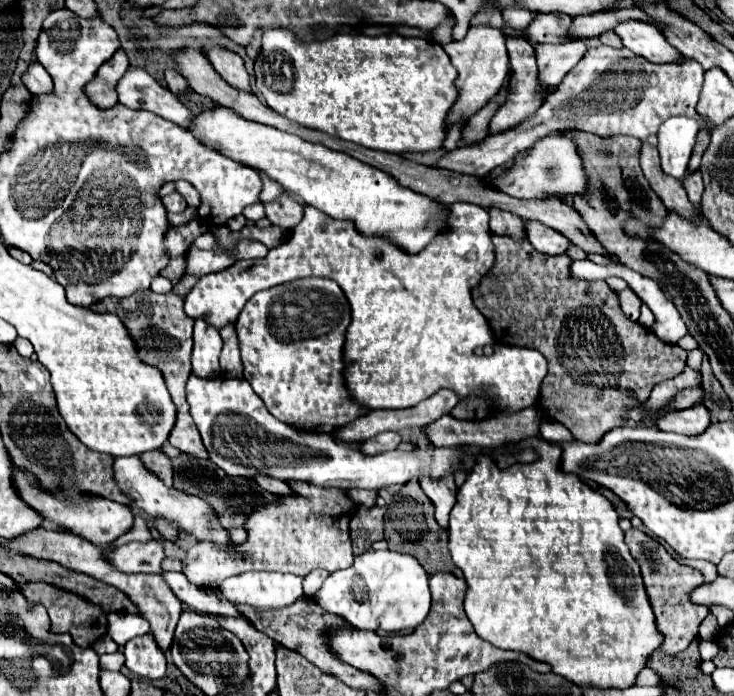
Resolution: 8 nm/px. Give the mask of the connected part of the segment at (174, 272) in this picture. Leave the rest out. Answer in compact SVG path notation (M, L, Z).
M180 255L180 257L174 257L174 259L170 259L168 267L166 267L164 271L160 271L160 275L176 283L176 281L178 281L178 279L180 279L180 277L184 275L184 255Z

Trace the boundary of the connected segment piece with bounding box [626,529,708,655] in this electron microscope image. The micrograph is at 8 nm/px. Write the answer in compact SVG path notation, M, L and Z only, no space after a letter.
M640 529L626 531L626 545L642 569L642 579L644 579L644 587L646 587L654 617L656 617L656 625L658 625L658 631L664 635L660 651L666 655L676 655L676 653L684 651L684 647L692 639L698 637L698 625L708 615L706 607L698 607L698 605L690 603L690 599L688 599L688 591L692 591L692 587L698 587L700 583L704 583L702 573L672 559L672 555L664 549L664 545L660 545L656 539L648 537Z

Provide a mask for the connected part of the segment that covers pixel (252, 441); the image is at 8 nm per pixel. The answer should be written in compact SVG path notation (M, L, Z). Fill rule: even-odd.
M190 375L188 403L194 423L202 435L204 447L212 463L216 463L230 477L268 475L282 481L304 481L324 489L382 489L388 485L404 485L408 479L422 479L426 475L438 479L450 469L456 471L458 459L464 457L466 467L474 463L478 447L468 447L466 453L448 447L420 447L410 451L388 451L380 455L362 455L352 445L342 445L332 435L296 431L284 425L264 407L262 399L252 391L244 379L216 377L212 381Z

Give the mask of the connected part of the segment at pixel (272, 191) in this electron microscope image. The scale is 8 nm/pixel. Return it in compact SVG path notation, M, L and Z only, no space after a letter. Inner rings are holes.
M262 175L262 179L264 179L264 191L260 193L260 203L268 203L272 199L278 199L282 193L286 193L284 187L280 187L278 183L272 183L272 179L268 179L266 175Z

